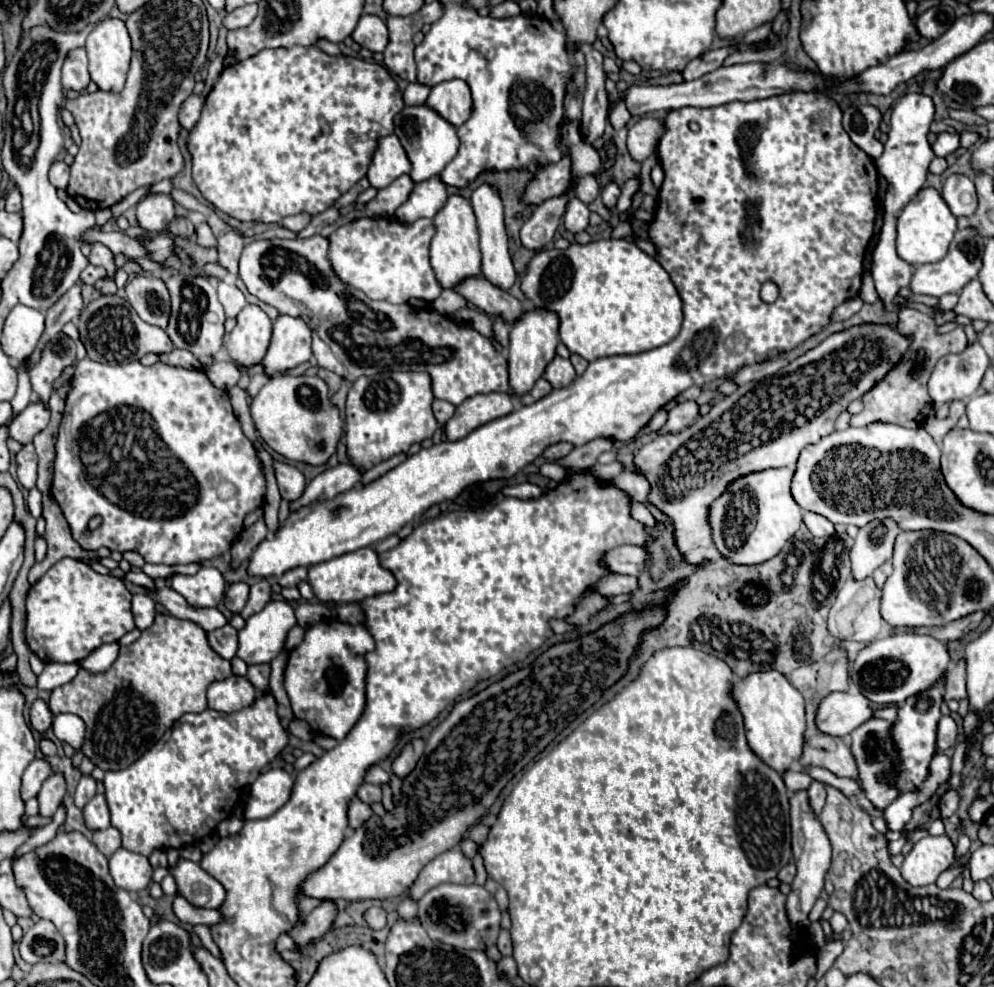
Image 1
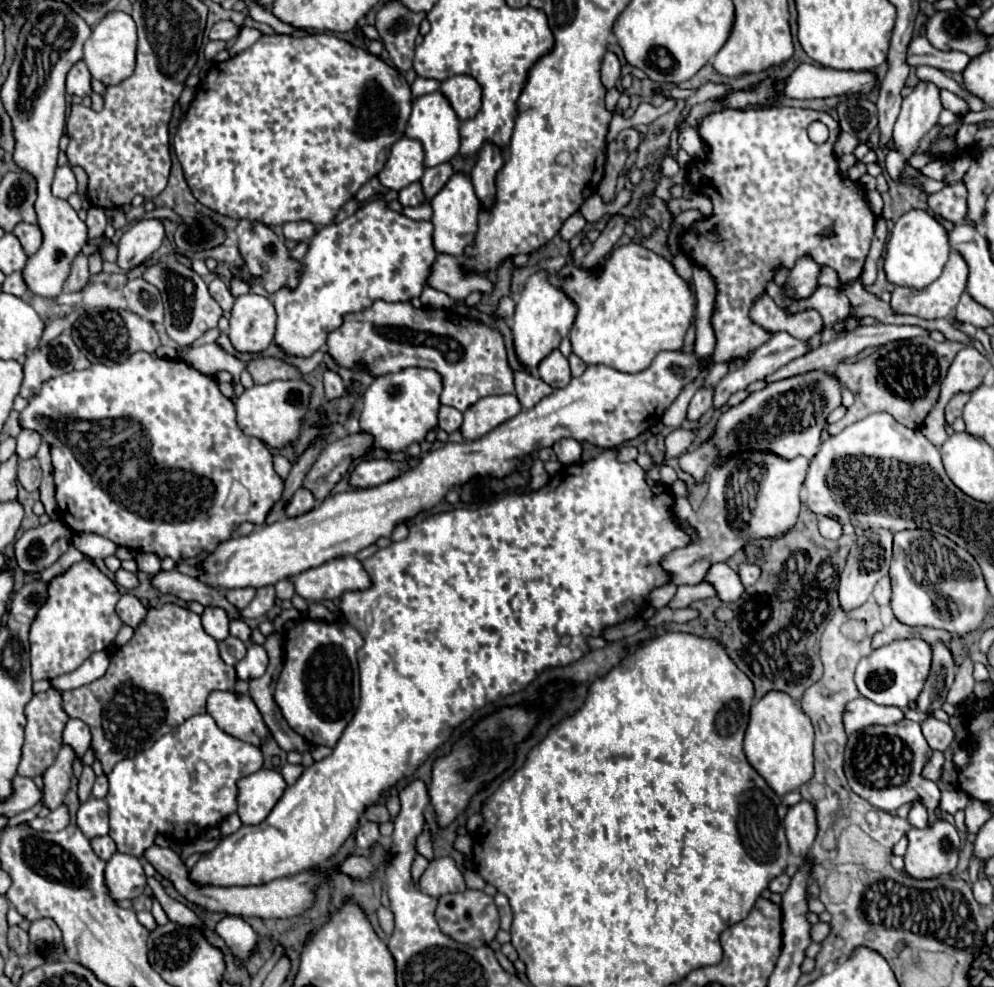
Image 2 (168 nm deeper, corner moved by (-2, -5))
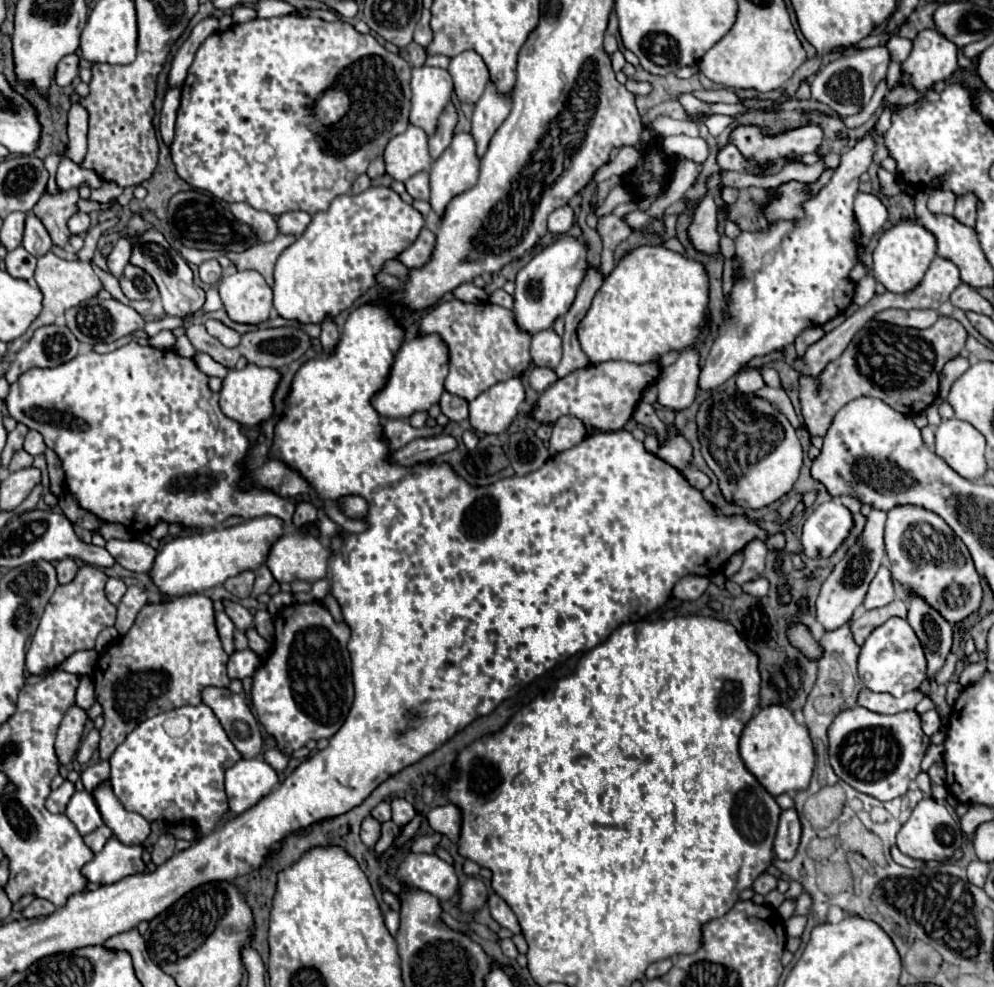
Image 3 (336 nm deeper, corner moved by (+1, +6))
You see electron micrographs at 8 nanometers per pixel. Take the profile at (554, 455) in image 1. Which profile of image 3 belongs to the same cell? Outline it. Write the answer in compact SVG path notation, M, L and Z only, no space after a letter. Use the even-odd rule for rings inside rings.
M561 417L555 425L553 425L553 435L549 441L549 453L557 455L561 451L567 451L575 445L579 445L585 439L585 425L581 421L577 421L575 417Z

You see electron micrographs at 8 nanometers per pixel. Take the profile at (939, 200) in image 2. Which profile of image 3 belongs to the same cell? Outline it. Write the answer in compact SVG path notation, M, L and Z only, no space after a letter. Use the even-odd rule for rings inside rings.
M935 189L931 195L929 195L929 201L927 201L927 207L931 213L947 213L951 215L953 209L955 209L955 193L953 191L945 191L945 189Z

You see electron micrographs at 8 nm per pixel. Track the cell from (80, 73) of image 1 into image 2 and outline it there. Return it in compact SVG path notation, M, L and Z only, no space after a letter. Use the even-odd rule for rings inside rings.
M80 60L70 68L70 72L66 76L66 92L76 94L76 96L88 96L92 92L90 80L92 78L90 78L90 72L88 72L84 60Z

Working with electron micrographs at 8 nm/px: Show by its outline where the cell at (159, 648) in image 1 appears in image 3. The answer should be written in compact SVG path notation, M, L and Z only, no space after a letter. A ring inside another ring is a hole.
M195 593L195 595L159 599L153 603L147 603L139 611L129 633L123 635L115 645L111 645L99 655L97 673L93 673L95 701L101 703L103 719L105 719L105 725L101 729L101 743L99 743L101 759L109 761L117 745L125 741L125 737L141 721L183 705L199 705L201 691L207 685L227 687L229 685L229 677L225 669L227 661L229 661L229 655L223 651L215 629L215 613L213 613L211 599Z

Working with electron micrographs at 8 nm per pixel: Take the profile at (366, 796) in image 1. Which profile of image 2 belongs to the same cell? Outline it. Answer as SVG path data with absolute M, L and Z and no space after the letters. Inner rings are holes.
M374 804L374 806L370 806L370 808L364 812L364 816L366 816L370 822L376 822L376 824L390 822L390 814L388 814L388 810L386 810L384 804Z

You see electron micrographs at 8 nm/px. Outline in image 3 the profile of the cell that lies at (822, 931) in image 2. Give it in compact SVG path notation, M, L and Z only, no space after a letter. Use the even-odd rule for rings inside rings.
M793 915L793 917L785 923L785 931L787 931L789 937L799 937L799 935L803 933L805 925L807 925L807 917L803 917L803 915Z

